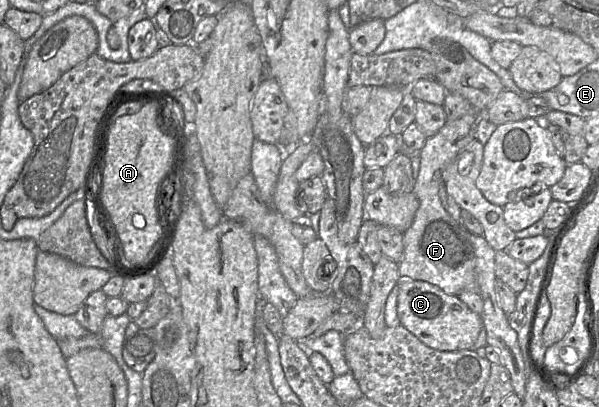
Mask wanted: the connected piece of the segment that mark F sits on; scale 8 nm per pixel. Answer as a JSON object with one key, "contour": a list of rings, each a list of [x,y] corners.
{"contour":[[[479,112],[467,113],[457,120],[447,121],[434,136],[426,140],[419,151],[420,169],[413,187],[419,208],[403,236],[404,256],[399,263],[401,279],[423,280],[450,295],[459,295],[464,290],[478,291],[475,253],[470,241],[472,233],[444,209],[439,190],[445,168],[475,139],[476,125],[481,116]]]}

